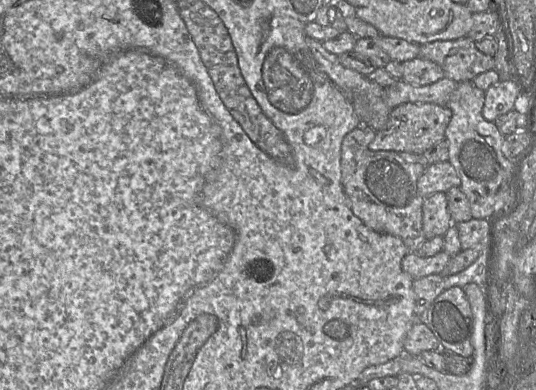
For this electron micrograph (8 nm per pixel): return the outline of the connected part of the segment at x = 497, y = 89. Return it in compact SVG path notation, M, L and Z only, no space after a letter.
M499 81L485 91L482 115L485 120L494 122L501 115L511 111L519 96L518 86L514 81Z

